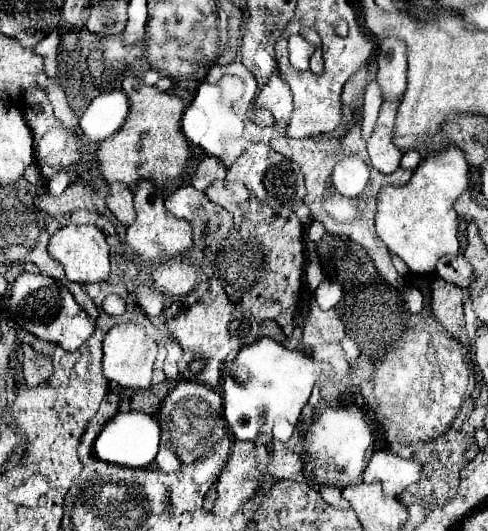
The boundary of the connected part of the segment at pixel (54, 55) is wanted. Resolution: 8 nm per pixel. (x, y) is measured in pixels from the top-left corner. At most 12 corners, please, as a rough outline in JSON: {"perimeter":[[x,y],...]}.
{"perimeter":[[60,26],[34,46],[44,56],[44,68],[56,68],[60,52]]}

